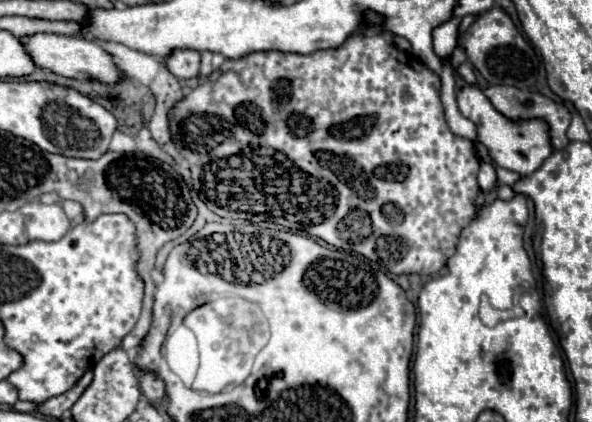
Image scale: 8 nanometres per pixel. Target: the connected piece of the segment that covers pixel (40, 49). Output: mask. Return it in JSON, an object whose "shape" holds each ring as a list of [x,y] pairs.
{"shape":[[[36,33],[28,37],[26,43],[28,53],[32,53],[32,59],[38,67],[50,69],[56,75],[72,77],[72,79],[84,79],[84,81],[100,81],[100,83],[118,83],[122,79],[122,71],[112,61],[112,55],[102,49],[96,41],[88,41],[84,37],[68,37],[68,35],[56,35],[56,33]]]}

